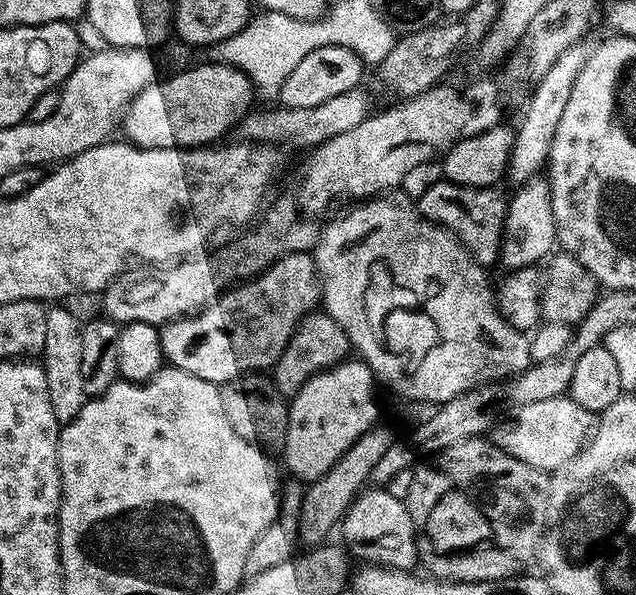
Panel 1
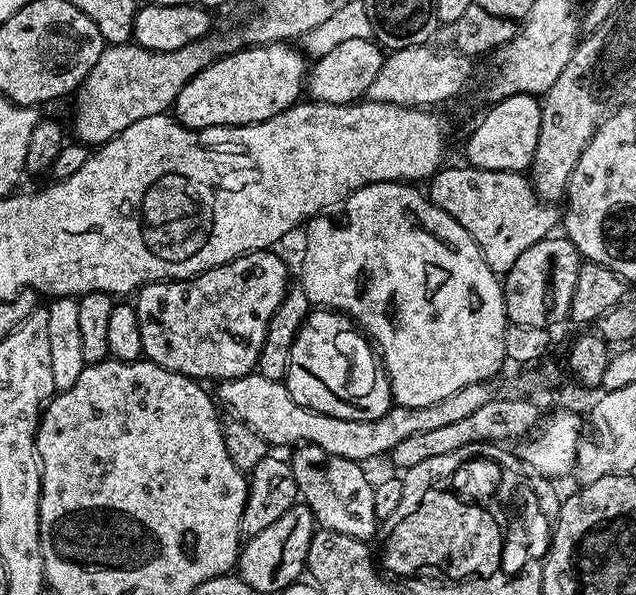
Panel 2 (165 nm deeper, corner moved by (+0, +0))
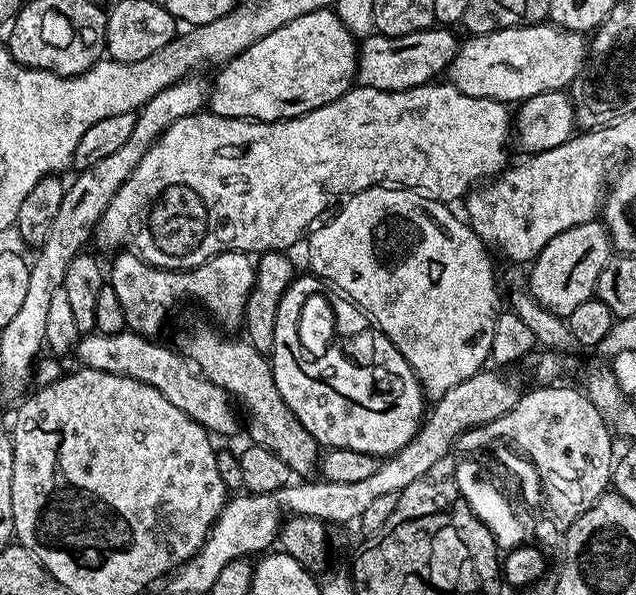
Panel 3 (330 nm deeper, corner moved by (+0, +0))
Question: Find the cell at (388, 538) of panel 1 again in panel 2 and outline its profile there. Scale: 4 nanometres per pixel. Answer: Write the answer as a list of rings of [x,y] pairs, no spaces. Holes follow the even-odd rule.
[[[301,444],[293,452],[296,453],[290,456],[290,463],[294,470],[294,482],[298,482],[303,503],[312,509],[317,525],[338,534],[350,534],[359,540],[371,541],[376,528],[378,532],[378,521],[374,506],[374,484],[360,469],[363,467],[350,458],[326,454],[322,446],[313,444]]]

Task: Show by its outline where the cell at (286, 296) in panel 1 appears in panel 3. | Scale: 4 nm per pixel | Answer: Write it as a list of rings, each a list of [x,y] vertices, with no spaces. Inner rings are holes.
[[[120,250],[115,253],[112,260],[112,280],[110,287],[114,294],[118,294],[118,302],[122,302],[122,314],[126,314],[126,325],[131,331],[141,332],[143,336],[159,337],[168,315],[179,306],[183,300],[196,299],[214,319],[221,329],[239,329],[244,323],[244,311],[246,302],[250,298],[250,290],[254,286],[256,277],[256,260],[246,252],[223,252],[214,258],[210,258],[202,266],[197,268],[156,268],[153,264],[147,264],[131,250]]]

